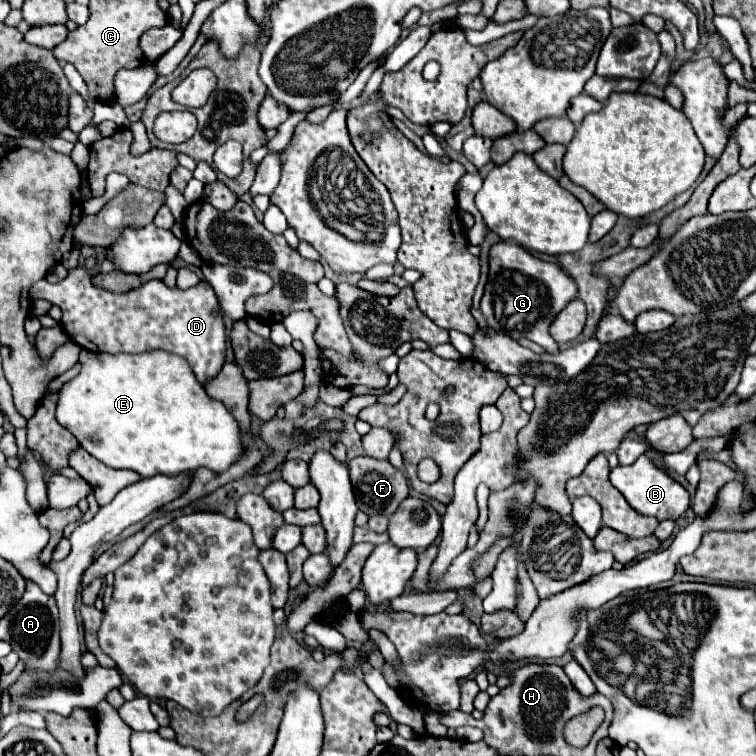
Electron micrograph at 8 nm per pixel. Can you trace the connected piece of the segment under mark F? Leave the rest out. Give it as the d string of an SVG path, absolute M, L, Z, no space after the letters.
M356 457L348 461L348 471L350 471L350 481L352 481L352 491L358 503L358 509L364 511L366 515L384 515L392 517L398 505L408 497L408 479L404 473L396 467L392 467L388 461L378 461L372 457Z

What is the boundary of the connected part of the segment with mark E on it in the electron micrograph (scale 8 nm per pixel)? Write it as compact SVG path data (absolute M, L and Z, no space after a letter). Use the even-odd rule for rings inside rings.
M82 351L80 355L80 363L82 363L82 369L80 373L70 379L60 391L58 391L58 405L56 405L56 419L62 427L66 427L76 439L78 443L90 453L94 455L98 461L102 461L104 465L112 467L112 469L132 469L136 471L138 475L142 477L152 477L152 475L158 475L158 473L164 473L164 475L178 475L182 471L194 471L198 467L208 467L216 473L222 473L226 471L242 453L244 453L244 447L242 447L242 433L240 433L240 427L238 423L234 421L234 417L228 413L228 409L220 403L220 401L214 401L206 395L204 387L196 381L192 369L188 367L188 363L184 359L180 359L178 355L172 355L172 353L166 353L166 351L144 351L144 353L118 353L118 355L110 355L110 353L92 353L92 351Z

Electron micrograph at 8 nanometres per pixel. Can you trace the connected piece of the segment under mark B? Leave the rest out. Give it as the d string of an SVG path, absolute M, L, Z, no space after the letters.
M648 455L638 457L628 467L618 465L616 469L612 469L610 483L624 495L624 499L628 501L628 505L632 509L636 509L642 515L652 515L660 521L664 521L664 519L676 521L680 515L684 515L684 511L690 505L690 493L678 481L674 481L666 471L656 467Z

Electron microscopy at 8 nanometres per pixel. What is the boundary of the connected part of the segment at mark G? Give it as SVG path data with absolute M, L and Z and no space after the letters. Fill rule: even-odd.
M502 241L490 249L490 277L480 303L480 311L492 329L502 331L514 339L530 339L544 347L548 353L556 353L558 343L550 337L548 327L552 319L578 295L578 287L570 275L566 275L556 263L546 263L532 257L520 245Z

